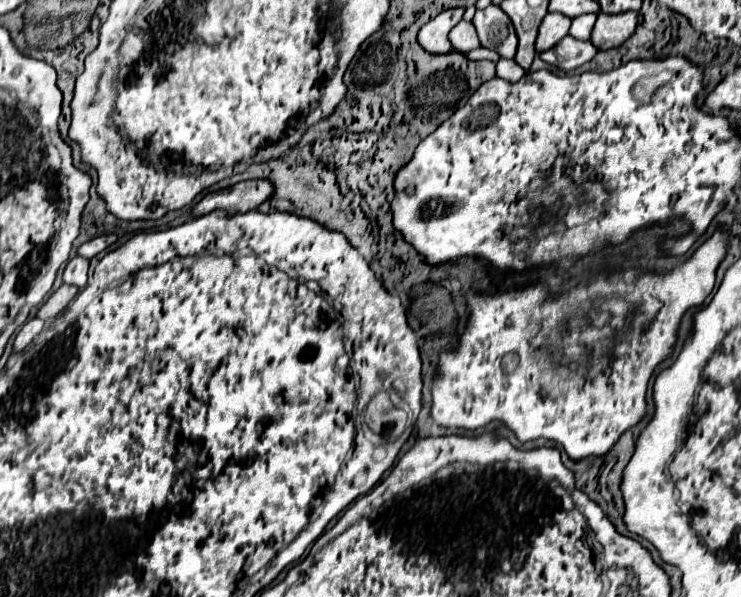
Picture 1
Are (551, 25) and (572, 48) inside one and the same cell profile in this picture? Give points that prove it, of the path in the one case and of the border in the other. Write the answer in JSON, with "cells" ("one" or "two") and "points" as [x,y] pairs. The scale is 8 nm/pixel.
{"cells":"two","points":[[539,54],[543,53],[544,51],[547,51],[548,49],[552,49],[552,47],[554,47],[554,45],[557,45],[563,38],[569,36]]}

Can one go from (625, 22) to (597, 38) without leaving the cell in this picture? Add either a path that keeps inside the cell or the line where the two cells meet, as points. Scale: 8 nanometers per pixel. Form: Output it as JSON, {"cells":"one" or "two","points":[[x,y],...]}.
{"cells":"one","points":[[609,25]]}

